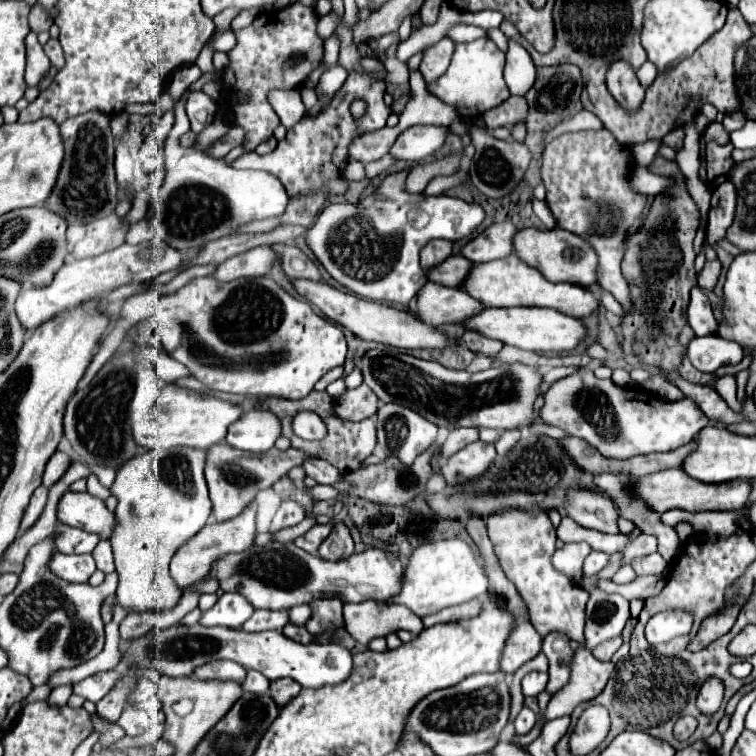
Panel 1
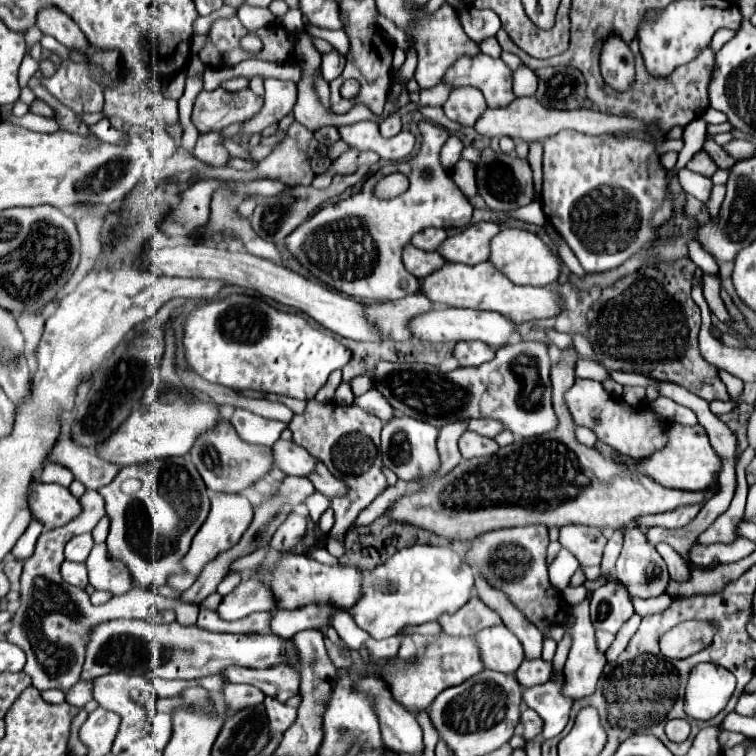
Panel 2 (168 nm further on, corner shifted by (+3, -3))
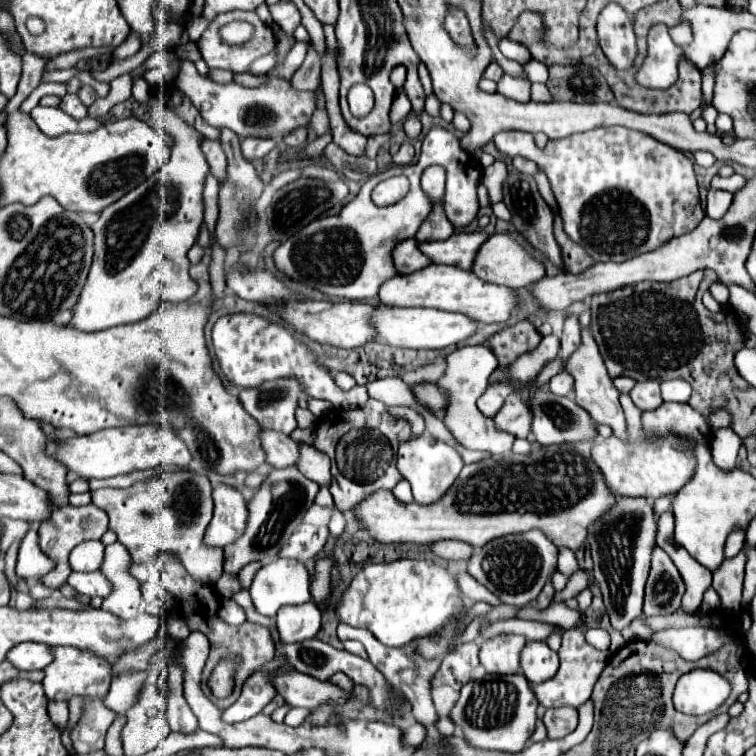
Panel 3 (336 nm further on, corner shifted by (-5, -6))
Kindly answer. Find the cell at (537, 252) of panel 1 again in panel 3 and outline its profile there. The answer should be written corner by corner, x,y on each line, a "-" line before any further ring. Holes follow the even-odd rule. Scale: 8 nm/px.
493,234
489,236
481,248
477,250
475,262
471,266
471,272
475,272
477,278
481,278
483,282
491,282
491,284
499,284
499,286
507,286
507,288
525,288
531,286
535,280
543,278
545,270
543,264
537,262
535,258
531,258
511,236
507,234

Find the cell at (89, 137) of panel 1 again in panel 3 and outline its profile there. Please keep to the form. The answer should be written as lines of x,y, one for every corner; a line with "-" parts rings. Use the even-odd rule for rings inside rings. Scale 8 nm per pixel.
67,94
67,96
63,96
59,108
63,108
63,112
67,112
69,116
73,116
73,118
77,118
77,120
81,120
81,118
87,116
87,106
83,106
83,102
79,100
77,94

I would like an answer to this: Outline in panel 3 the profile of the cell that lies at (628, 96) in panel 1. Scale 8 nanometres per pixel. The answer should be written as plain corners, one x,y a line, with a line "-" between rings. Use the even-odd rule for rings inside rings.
611,2
601,10
597,18
597,36
601,50
615,68
625,70
633,64
637,54
633,20
619,4

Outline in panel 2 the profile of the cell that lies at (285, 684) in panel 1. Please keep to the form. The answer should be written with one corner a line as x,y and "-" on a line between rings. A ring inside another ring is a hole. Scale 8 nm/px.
293,695
287,701
279,701
275,697
265,697
265,709
267,715
271,717
271,733
283,733
291,721
297,719
297,705
301,703
301,695

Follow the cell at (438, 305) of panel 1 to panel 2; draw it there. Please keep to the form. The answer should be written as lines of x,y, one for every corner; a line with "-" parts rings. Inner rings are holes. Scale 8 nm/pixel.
423,293
407,295
399,301
389,301
381,305
365,305
367,315
375,321
375,327
389,333
393,341
407,341
413,337
409,331
409,321
421,313
431,311
435,305

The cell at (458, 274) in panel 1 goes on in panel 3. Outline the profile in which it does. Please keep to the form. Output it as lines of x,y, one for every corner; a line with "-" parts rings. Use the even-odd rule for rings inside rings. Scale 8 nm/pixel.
415,238
401,240
393,248
391,258
393,258
395,270
399,274
395,274
393,278
389,278
381,284
381,288
379,288
381,304
387,304
387,306
423,306
423,308
459,312
459,314
469,316
475,322
485,322
485,324
505,322
511,316
513,308
517,306
517,292
511,288
487,284
487,282
479,280
469,270
461,270
455,266
431,264
431,260
427,260
427,256
423,256
419,252

